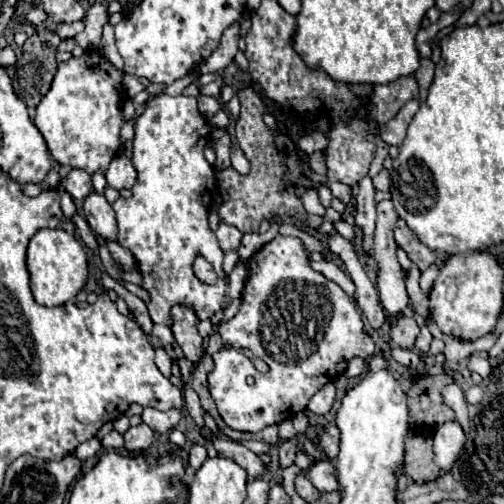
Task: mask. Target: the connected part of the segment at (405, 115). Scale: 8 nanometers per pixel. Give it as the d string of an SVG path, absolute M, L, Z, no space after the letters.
M418 99L408 101L408 103L400 109L400 113L382 127L382 141L384 141L386 145L400 145L400 143L404 141L406 129L408 129L408 125L410 125L412 117L416 115L418 107L420 107L420 101L418 101Z

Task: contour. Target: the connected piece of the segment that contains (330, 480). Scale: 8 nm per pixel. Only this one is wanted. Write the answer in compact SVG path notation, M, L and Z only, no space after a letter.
M318 461L310 467L308 471L308 479L312 481L312 485L320 491L320 493L330 493L330 491L338 491L340 483L336 479L334 473L334 465L328 461Z

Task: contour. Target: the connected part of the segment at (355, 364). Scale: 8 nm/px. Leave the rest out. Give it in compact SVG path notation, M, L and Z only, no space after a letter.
M354 357L354 359L348 363L344 375L350 377L350 379L352 379L352 377L360 377L360 375L364 373L364 369L366 369L366 361L360 359L360 357Z

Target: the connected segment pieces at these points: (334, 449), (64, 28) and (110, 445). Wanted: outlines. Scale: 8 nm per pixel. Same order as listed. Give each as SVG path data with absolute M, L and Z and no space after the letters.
M336 425L324 429L324 433L320 433L320 437L318 437L318 445L330 459L334 459L338 455L338 447L340 447L340 429Z
M77 21L74 23L60 23L57 26L55 32L61 39L68 39L81 33L85 28L83 21Z
M112 429L104 439L102 439L102 447L106 449L120 449L124 445L124 435L118 433L116 429Z

